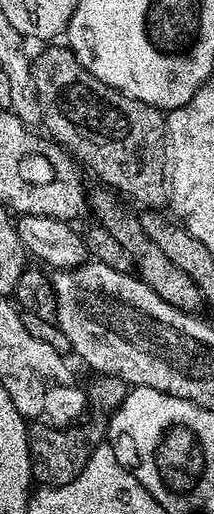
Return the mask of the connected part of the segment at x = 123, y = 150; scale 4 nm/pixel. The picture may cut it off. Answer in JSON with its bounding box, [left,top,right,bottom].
[33,46,165,210]

